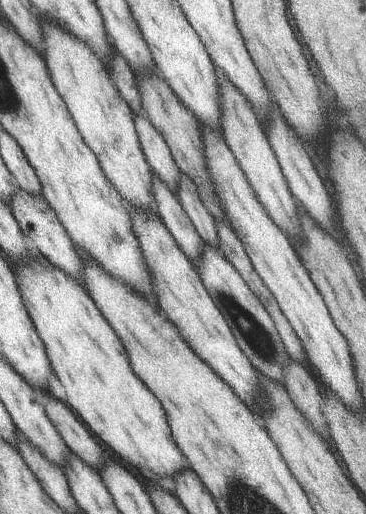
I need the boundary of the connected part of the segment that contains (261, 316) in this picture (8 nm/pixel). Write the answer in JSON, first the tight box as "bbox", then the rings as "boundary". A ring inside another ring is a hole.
{"bbox":[196,243,289,383],"boundary":[[[203,243],[203,245],[201,257],[196,263],[203,285],[207,288],[219,311],[222,311],[227,325],[231,328],[241,351],[252,363],[252,367],[261,376],[282,383],[282,365],[289,357],[287,357],[286,347],[276,330],[274,321],[224,254],[208,243]]]}

